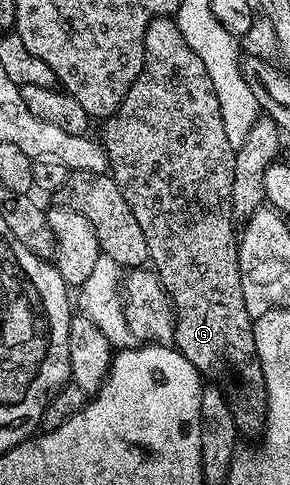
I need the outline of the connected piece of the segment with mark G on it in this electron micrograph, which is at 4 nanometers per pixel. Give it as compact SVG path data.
M156 16L149 22L145 30L145 58L141 66L141 74L137 82L125 94L121 106L113 115L106 117L101 143L107 151L107 162L110 175L115 177L121 194L125 194L125 202L129 202L129 210L133 210L133 218L137 218L137 226L141 226L141 234L145 234L147 254L150 267L153 269L167 296L171 300L171 307L175 313L175 338L174 347L179 349L189 362L203 377L204 381L214 382L227 397L231 411L235 413L235 426L240 433L248 432L249 435L258 437L267 424L267 383L261 370L261 362L257 358L257 346L255 345L255 326L253 318L245 310L245 298L241 294L241 278L239 277L239 249L237 247L237 223L231 206L233 194L233 174L235 173L235 148L229 144L229 138L225 136L227 125L225 123L225 108L219 104L215 97L213 86L206 74L205 64L197 56L193 49L186 45L181 30L175 24L171 16Z

